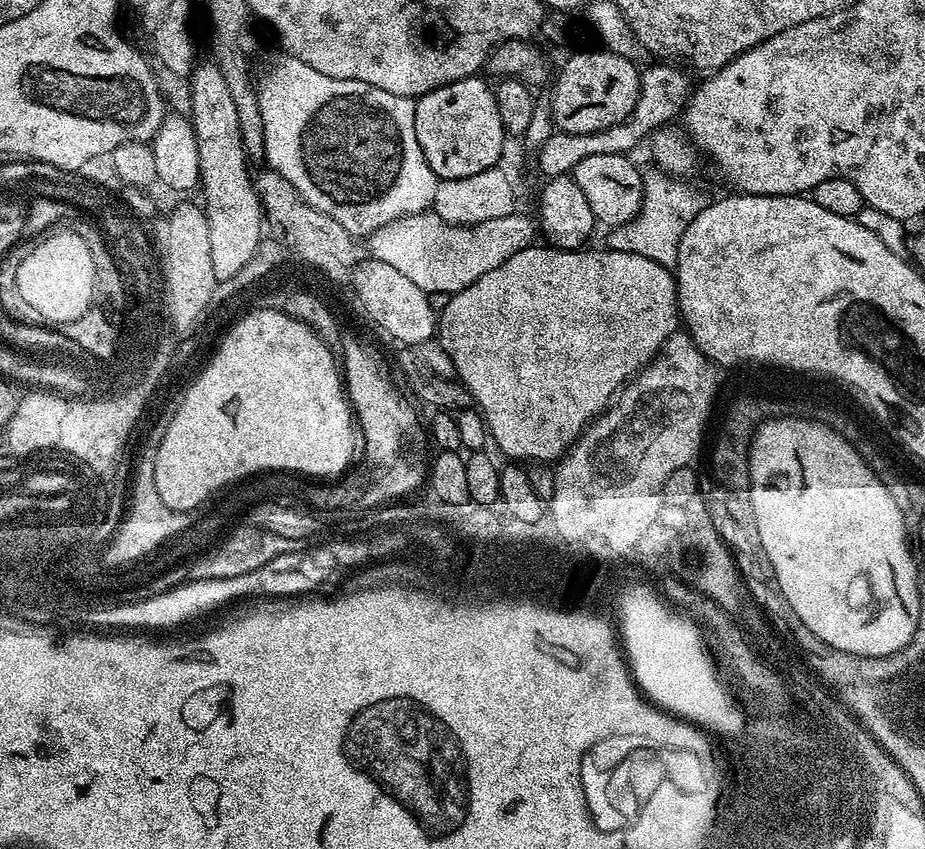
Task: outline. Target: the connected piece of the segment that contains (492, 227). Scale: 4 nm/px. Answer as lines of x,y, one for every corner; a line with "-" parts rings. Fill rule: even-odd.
432,210
399,216
367,237
367,255
394,266
394,270
410,278
414,286
429,294
461,292
466,286
478,282
482,274
490,274
490,270
502,266
506,258
514,258
518,250
533,247
528,241
528,226
534,222
533,217
518,215
511,214
467,226
448,224

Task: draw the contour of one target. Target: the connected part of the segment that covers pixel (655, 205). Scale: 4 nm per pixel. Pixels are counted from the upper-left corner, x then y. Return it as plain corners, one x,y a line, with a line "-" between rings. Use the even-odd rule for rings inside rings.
660,169
646,170
642,177
642,202
637,213
630,221
608,232
605,247
614,252
642,254
664,267
675,267
682,234
704,205
703,198
687,184
687,181
668,176

